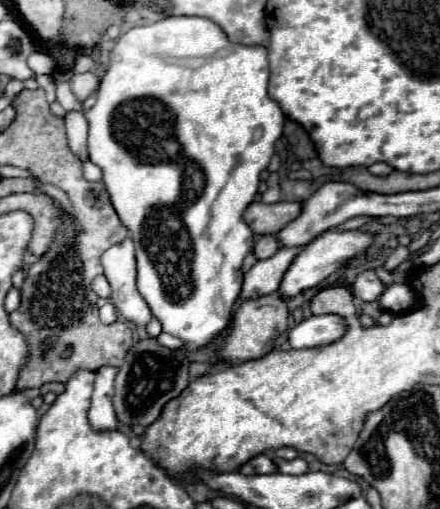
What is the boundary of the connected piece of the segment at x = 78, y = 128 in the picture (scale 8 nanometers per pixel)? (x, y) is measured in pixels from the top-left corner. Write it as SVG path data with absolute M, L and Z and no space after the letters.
M83 110L67 112L65 126L73 154L81 160L87 160L87 118L83 116Z

